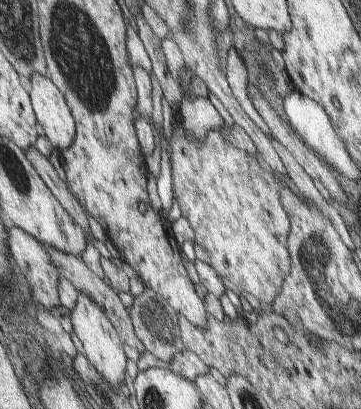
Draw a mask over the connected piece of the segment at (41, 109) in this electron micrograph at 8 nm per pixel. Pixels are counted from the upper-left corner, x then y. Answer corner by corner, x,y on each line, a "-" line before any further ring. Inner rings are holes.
35,72
31,80
31,98
44,134
59,152
67,150
76,141
78,130
66,96
49,75

